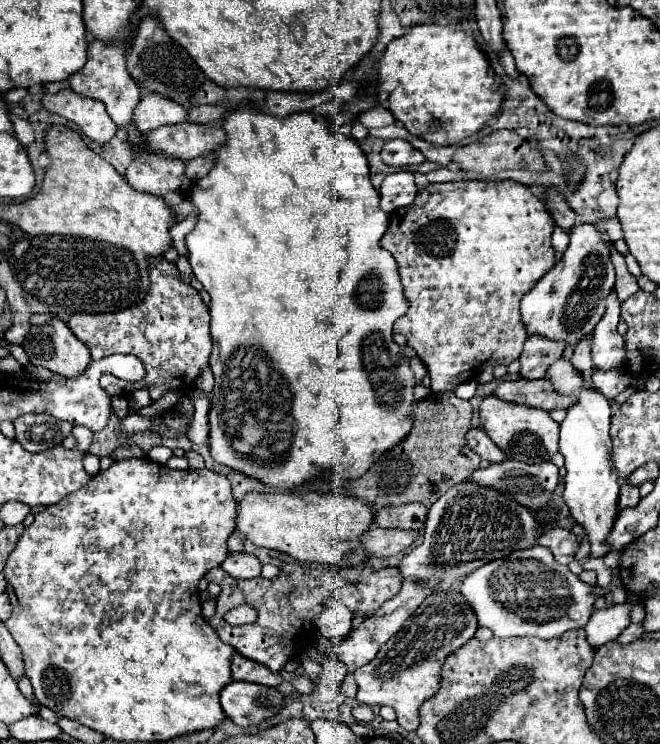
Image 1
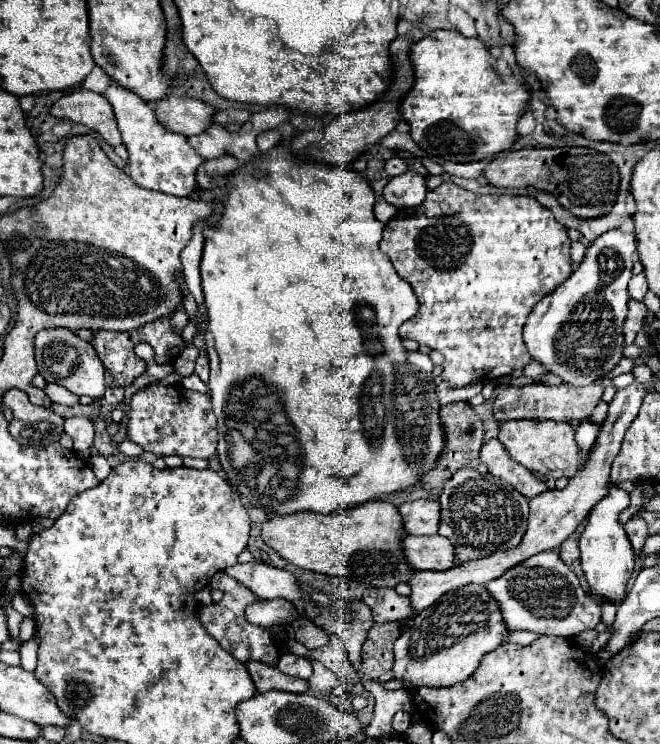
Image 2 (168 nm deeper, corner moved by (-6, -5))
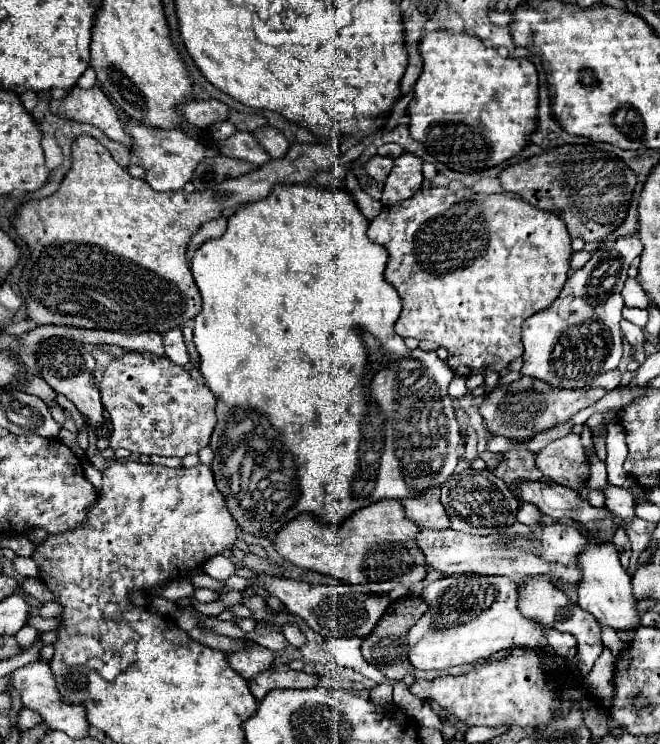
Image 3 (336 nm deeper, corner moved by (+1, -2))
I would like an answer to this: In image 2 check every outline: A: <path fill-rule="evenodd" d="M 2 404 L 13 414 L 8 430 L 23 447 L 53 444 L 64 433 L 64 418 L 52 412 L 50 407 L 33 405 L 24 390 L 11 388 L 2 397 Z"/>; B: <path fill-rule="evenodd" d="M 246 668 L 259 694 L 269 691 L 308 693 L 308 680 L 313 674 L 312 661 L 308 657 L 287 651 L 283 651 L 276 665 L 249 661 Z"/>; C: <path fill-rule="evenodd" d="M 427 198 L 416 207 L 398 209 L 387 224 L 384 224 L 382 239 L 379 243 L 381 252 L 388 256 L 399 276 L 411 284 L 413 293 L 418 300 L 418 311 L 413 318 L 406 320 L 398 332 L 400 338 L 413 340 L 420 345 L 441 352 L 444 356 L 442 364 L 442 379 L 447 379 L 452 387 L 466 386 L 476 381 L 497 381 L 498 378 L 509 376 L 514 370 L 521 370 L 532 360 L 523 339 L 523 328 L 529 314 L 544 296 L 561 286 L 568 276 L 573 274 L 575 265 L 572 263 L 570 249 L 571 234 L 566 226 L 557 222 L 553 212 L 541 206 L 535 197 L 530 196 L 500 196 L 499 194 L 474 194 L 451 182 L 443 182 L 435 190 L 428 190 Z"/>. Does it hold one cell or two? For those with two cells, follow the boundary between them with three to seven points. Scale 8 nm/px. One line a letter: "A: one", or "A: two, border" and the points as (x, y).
A: one
B: two, border (275, 665), (289, 675), (307, 680)
C: one

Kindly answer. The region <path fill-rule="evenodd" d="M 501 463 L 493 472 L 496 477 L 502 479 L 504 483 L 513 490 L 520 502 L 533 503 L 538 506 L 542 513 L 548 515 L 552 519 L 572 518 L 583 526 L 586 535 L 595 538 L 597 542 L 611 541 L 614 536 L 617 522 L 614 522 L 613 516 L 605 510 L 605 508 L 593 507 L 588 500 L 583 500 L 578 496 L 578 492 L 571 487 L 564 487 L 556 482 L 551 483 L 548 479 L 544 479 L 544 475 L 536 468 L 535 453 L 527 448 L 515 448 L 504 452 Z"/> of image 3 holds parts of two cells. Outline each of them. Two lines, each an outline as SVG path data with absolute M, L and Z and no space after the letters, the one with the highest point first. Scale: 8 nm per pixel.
M515 448L504 452L501 463L493 472L496 477L513 490L513 483L518 480L541 481L544 475L536 468L535 453L527 448Z
M548 479L541 481L525 481L518 480L513 483L513 493L520 502L533 503L538 506L542 513L548 515L552 519L572 518L583 526L586 535L595 538L597 542L611 541L614 536L617 522L614 522L613 516L605 510L605 508L593 507L588 500L583 500L578 496L578 492L571 487L564 487L556 482L551 483Z

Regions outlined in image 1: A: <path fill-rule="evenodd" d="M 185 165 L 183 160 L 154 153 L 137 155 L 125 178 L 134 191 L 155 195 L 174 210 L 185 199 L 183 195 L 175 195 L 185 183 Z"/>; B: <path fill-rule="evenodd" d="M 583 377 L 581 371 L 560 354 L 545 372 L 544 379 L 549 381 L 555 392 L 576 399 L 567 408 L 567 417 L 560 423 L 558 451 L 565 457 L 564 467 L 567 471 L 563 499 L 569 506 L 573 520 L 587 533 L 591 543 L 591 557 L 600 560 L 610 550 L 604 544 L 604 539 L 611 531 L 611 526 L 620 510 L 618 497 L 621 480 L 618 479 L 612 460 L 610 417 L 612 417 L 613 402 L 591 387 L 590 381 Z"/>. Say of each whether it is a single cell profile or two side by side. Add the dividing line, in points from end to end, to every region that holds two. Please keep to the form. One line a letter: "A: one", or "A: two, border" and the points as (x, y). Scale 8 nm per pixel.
A: one
B: one

